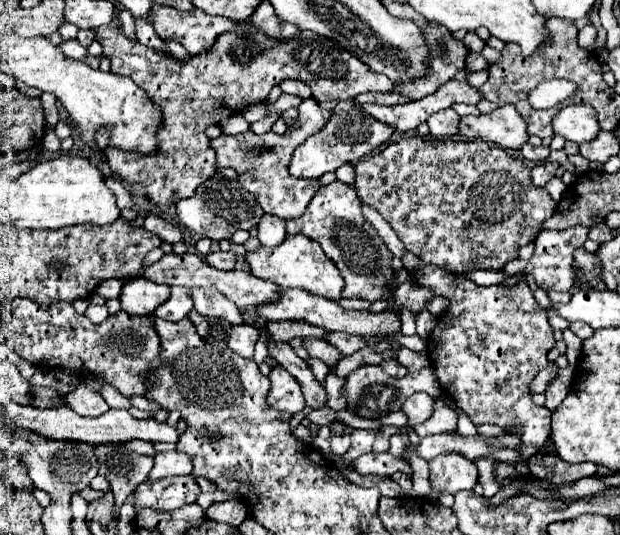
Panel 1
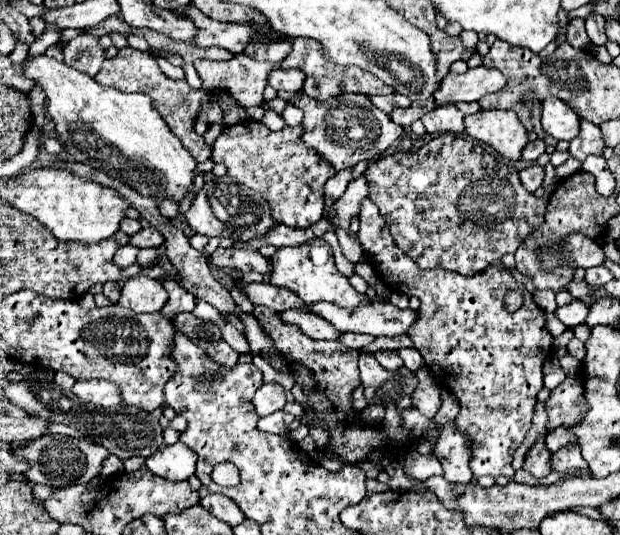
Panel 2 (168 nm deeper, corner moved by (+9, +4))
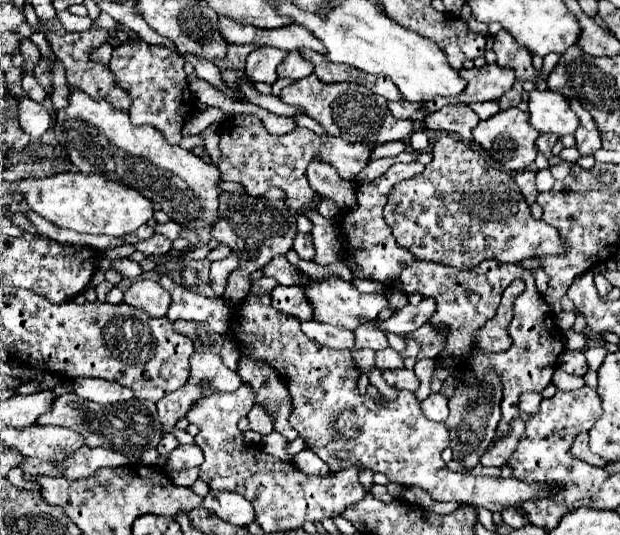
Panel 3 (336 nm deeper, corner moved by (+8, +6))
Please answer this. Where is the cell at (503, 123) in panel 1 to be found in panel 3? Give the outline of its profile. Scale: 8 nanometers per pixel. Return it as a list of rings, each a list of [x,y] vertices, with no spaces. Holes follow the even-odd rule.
[[[508,108],[500,110],[498,114],[490,116],[488,120],[480,120],[478,126],[474,128],[474,140],[496,160],[502,164],[504,170],[526,170],[534,158],[536,158],[536,138],[540,136],[528,120],[528,114],[518,110],[518,108]]]

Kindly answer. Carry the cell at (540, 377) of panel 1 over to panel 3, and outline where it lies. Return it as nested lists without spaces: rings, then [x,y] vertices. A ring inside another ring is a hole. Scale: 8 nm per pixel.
[[[556,368],[554,370],[554,376],[552,376],[552,384],[558,390],[576,390],[576,388],[584,386],[584,380],[582,380],[582,376],[572,376],[572,374]]]

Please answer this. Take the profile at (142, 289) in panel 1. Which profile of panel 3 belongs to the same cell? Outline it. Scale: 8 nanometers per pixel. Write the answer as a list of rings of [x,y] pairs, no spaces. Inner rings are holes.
[[[142,278],[124,292],[124,302],[150,316],[164,316],[170,306],[170,294],[156,280]]]

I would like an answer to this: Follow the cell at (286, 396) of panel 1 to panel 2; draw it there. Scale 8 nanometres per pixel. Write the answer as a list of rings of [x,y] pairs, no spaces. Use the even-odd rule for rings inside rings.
[[[263,384],[253,398],[255,412],[257,412],[259,418],[269,416],[277,410],[283,410],[285,402],[287,402],[287,398],[285,398],[285,392],[279,384]]]

